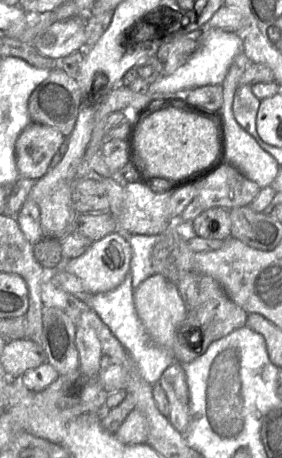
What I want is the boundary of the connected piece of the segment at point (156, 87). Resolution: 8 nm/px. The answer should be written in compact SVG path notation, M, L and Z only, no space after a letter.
M202 29L202 39L198 49L190 56L187 62L173 74L148 85L149 93L182 93L206 85L221 85L234 58L243 51L243 40L235 32L221 29Z

